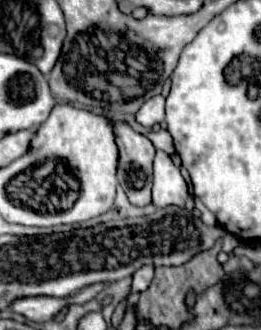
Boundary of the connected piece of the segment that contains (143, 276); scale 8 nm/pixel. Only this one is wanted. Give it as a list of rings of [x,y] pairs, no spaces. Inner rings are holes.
[[[143,265],[139,271],[135,271],[133,275],[133,285],[131,285],[131,291],[145,291],[153,279],[153,267],[151,265]]]

